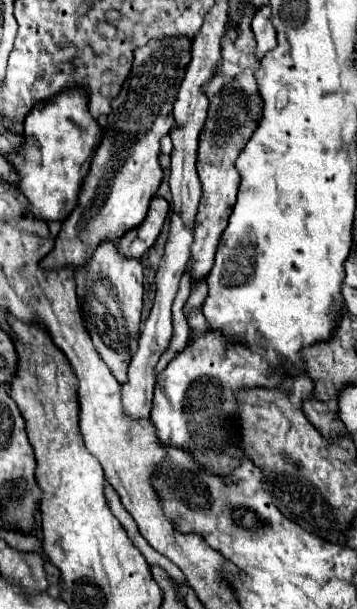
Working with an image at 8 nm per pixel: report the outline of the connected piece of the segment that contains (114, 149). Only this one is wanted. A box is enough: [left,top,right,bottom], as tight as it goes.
[41,37,191,267]

